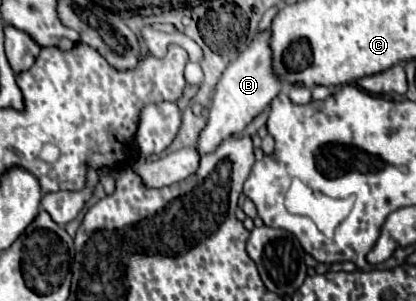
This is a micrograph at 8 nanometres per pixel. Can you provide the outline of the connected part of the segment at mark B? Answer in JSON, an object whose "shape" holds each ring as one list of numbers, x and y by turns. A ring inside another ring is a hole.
{"shape":[[262,33,256,35,254,41,246,47,246,51,242,51,238,55,236,61,232,61,226,71,222,73,214,97,212,97,212,105,208,111,208,121,204,125,204,129,198,133,198,141,196,141,196,151,200,155,208,155,214,153,220,143,232,135,240,135,246,125,258,117,270,103,272,99,280,93,282,83,274,77,274,73,270,73,270,47,268,47,268,37,270,33]]}

